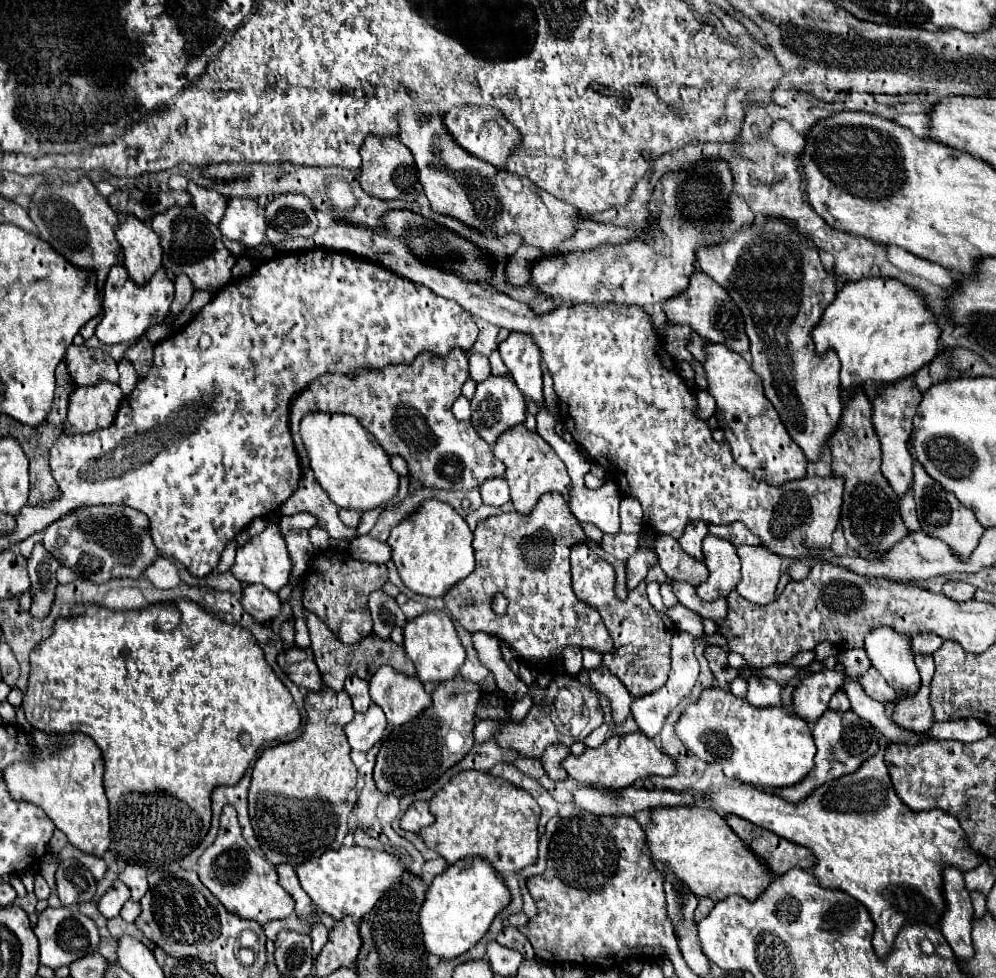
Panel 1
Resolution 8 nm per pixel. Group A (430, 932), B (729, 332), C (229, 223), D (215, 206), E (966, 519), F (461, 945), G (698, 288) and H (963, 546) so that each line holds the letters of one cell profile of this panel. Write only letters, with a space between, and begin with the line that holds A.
A F
B G
C
D
E H

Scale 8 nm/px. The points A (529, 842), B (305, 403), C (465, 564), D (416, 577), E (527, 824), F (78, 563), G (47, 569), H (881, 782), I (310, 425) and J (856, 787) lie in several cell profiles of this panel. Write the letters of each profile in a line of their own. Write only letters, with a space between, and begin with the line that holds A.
A E
B
C D
F
G
H J
I

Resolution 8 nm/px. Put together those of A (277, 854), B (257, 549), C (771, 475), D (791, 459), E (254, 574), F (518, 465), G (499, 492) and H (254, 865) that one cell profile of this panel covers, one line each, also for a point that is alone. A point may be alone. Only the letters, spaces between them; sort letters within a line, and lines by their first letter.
A
B E
C D
F
G
H

